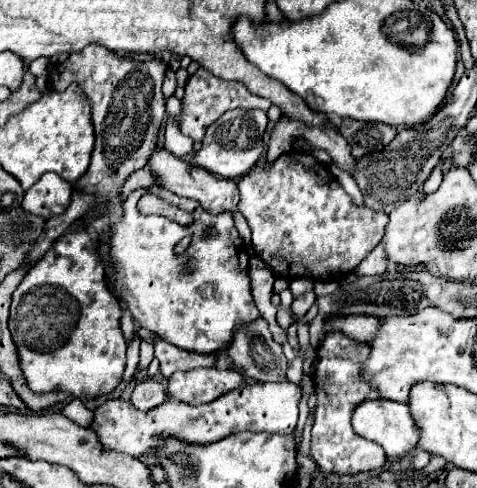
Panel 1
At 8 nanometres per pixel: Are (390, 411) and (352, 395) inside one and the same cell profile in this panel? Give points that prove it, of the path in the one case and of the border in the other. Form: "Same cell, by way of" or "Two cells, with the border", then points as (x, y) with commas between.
Two cells, with the border (381, 398), (361, 402), (355, 408), (351, 422), (353, 430), (357, 434), (364, 436), (364, 439), (372, 440), (379, 444), (387, 453), (390, 461)

